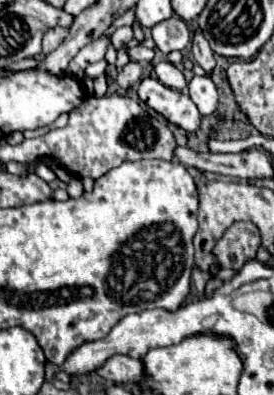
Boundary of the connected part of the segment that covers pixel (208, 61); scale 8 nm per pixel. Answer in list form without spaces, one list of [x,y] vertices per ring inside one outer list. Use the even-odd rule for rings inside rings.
[[[199,31],[193,37],[193,57],[195,57],[195,63],[199,63],[205,69],[205,75],[211,77],[213,69],[215,69],[213,51],[209,49],[209,43],[205,41],[205,37]]]

